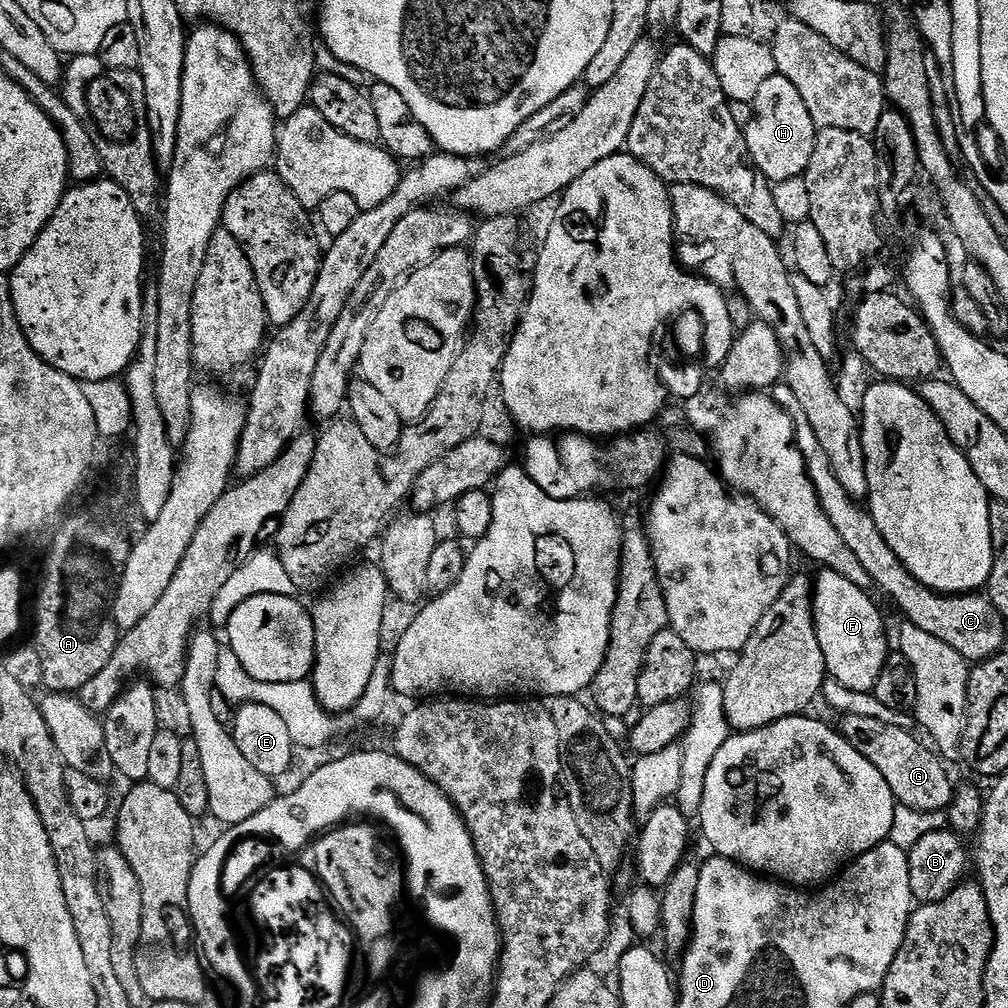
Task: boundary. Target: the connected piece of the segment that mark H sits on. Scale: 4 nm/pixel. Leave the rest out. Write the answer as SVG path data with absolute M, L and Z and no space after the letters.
M779 74L766 78L752 100L750 126L744 129L750 158L760 173L770 182L803 176L810 154L814 154L817 131L814 118L810 118L810 110L806 110L806 102L802 102L798 89Z

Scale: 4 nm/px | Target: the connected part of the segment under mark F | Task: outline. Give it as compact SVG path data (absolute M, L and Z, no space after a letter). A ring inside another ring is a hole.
M824 570L819 574L812 589L812 613L828 676L846 686L846 690L875 693L878 674L882 674L882 666L890 654L884 620L865 589L854 586L854 582L837 572Z

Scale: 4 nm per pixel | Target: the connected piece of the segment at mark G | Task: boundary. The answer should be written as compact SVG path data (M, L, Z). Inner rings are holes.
M862 714L841 715L839 720L840 735L854 746L854 750L858 750L858 754L862 754L862 758L866 758L866 762L878 766L878 774L886 778L886 786L890 786L897 804L923 812L943 813L947 809L952 801L954 783L944 769L945 761L927 743L924 745L919 735L878 722L878 718L862 718Z

